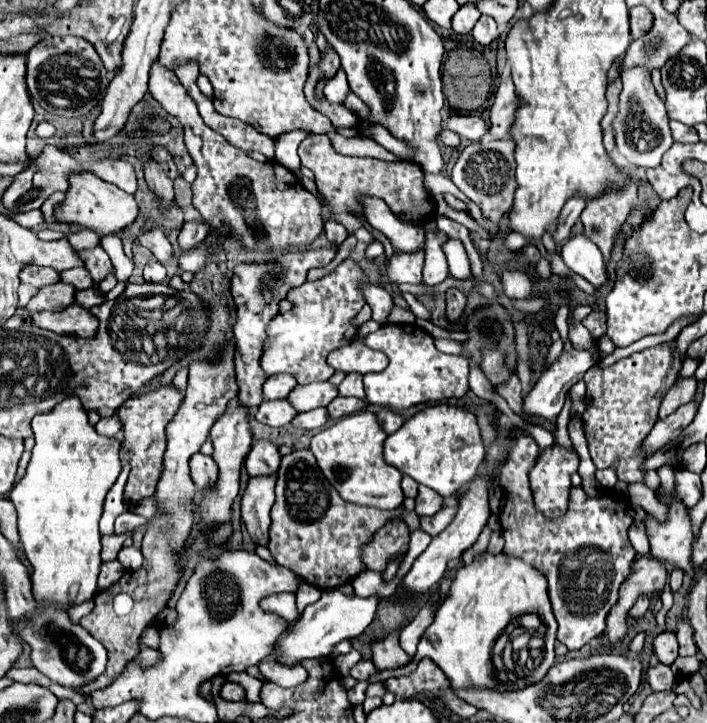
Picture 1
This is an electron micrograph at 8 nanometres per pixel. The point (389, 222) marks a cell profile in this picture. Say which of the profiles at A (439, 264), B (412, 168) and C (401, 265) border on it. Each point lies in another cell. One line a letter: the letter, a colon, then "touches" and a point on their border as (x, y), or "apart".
A: touches (424, 239)
B: touches (388, 206)
C: touches (412, 251)

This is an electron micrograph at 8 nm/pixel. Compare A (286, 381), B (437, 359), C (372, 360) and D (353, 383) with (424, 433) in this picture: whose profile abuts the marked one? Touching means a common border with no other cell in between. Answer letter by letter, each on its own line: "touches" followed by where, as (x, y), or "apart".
A: apart
B: touches (440, 401)
C: apart
D: apart

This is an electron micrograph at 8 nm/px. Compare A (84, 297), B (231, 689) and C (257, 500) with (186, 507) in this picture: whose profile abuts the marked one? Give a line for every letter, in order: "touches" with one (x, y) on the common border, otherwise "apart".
A: apart
B: apart
C: apart

